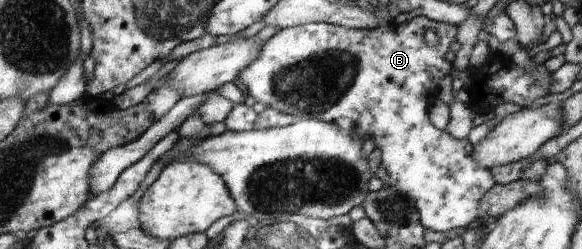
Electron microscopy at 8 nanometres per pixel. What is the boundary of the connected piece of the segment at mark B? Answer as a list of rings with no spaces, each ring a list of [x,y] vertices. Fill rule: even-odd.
[[[417,16],[411,21],[401,24],[401,26],[390,24],[389,26],[377,26],[373,29],[348,29],[333,23],[307,23],[296,27],[287,27],[279,30],[262,45],[259,58],[255,60],[254,64],[249,64],[245,70],[239,72],[239,76],[235,78],[234,84],[238,83],[239,79],[241,79],[241,84],[247,88],[246,97],[253,97],[256,102],[263,102],[263,104],[266,104],[269,108],[276,108],[279,112],[285,112],[285,114],[289,113],[296,121],[305,119],[322,120],[329,124],[335,124],[337,128],[345,130],[347,134],[354,134],[362,141],[373,137],[375,148],[377,148],[379,154],[381,154],[382,164],[388,171],[388,186],[395,188],[401,196],[405,196],[405,198],[409,198],[409,200],[413,202],[415,210],[419,212],[420,223],[424,228],[440,233],[457,229],[463,231],[467,227],[474,226],[478,223],[477,208],[479,208],[479,202],[483,200],[485,192],[495,184],[495,180],[490,170],[485,170],[485,168],[475,162],[475,158],[473,158],[472,155],[473,145],[466,138],[453,138],[453,136],[446,131],[435,128],[430,121],[429,99],[444,97],[446,94],[443,76],[449,74],[453,66],[451,66],[452,62],[447,62],[445,54],[449,52],[451,44],[455,42],[455,34],[457,34],[456,25],[436,23],[433,20],[427,19],[425,16]],[[425,24],[427,24],[427,29],[439,33],[440,41],[437,46],[427,46],[427,44],[425,44],[425,40],[423,40]]]

